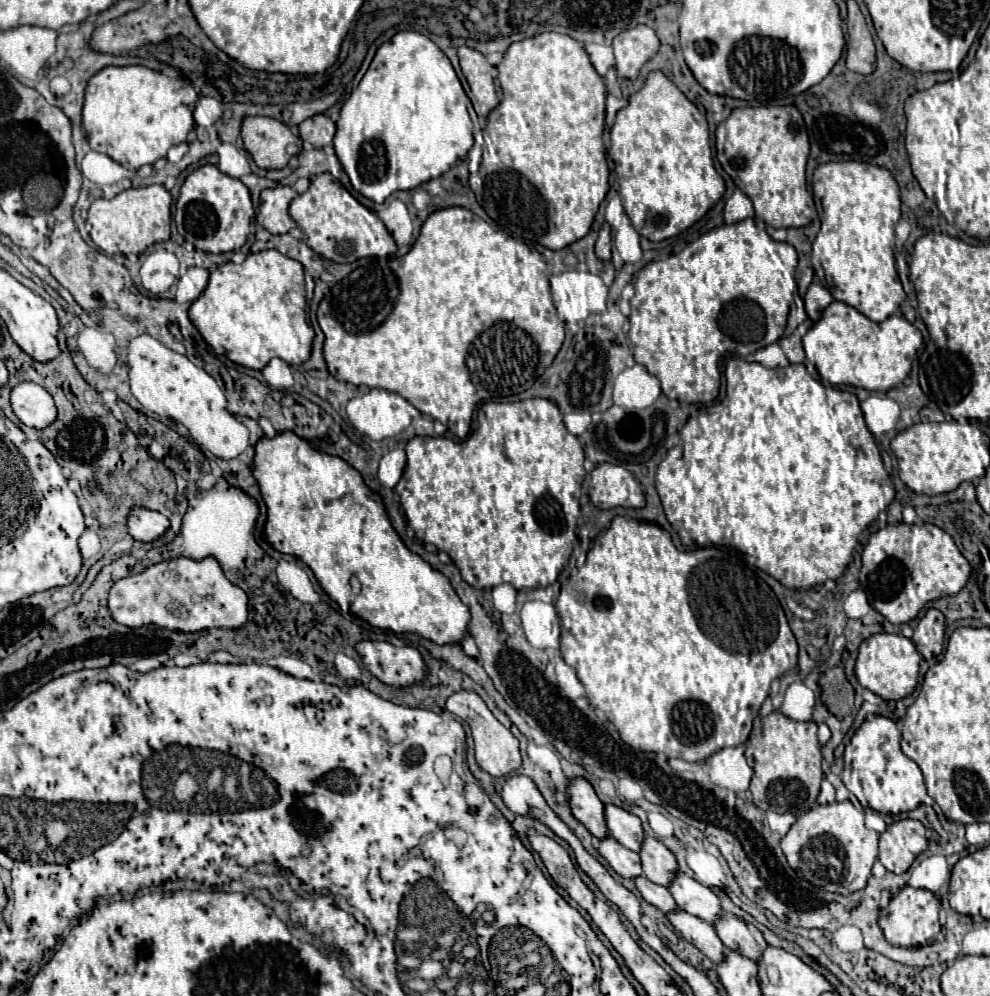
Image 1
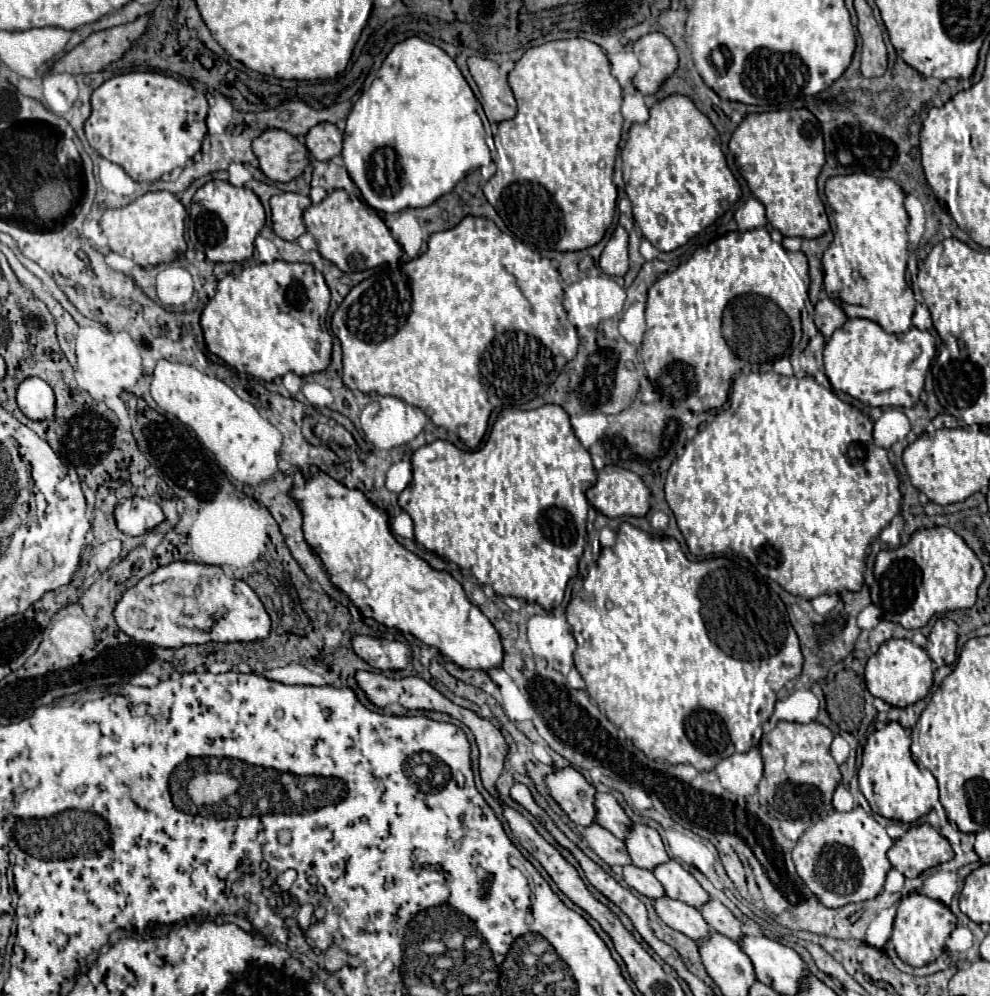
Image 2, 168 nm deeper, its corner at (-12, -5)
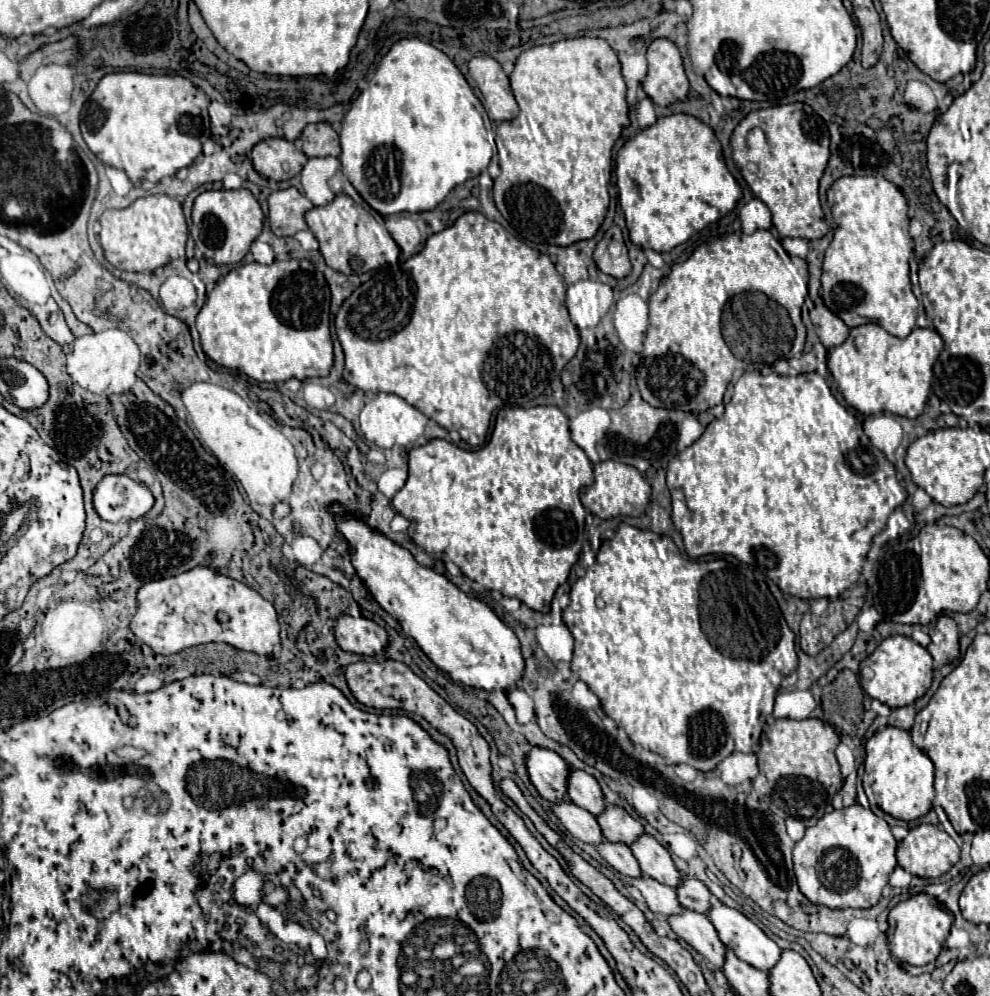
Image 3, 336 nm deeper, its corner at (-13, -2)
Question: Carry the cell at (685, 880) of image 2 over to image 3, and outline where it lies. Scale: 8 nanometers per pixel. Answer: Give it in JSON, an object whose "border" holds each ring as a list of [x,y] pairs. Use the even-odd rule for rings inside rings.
{"border":[[[639,835],[631,845],[629,845],[633,857],[637,859],[641,871],[659,883],[665,883],[669,887],[677,887],[679,881],[683,879],[683,873],[673,865],[673,859],[669,851],[657,843],[651,835]]]}

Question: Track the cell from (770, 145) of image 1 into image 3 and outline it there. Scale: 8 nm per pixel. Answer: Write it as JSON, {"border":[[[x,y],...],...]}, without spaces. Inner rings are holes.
{"border":[[[803,103],[777,105],[751,111],[731,135],[733,161],[743,179],[773,215],[781,237],[819,239],[827,233],[819,203],[819,179],[829,161],[829,131],[825,121]],[[807,133],[807,135],[805,135]]]}

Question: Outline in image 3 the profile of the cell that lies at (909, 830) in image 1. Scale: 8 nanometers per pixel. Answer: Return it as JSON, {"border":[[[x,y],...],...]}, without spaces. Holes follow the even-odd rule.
{"border":[[[921,823],[897,847],[899,865],[917,877],[939,877],[959,861],[959,845],[937,825]]]}

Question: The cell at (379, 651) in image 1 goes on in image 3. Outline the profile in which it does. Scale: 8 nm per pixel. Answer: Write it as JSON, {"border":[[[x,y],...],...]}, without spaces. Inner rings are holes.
{"border":[[[341,615],[335,619],[333,633],[337,645],[349,653],[367,657],[373,653],[381,653],[387,647],[385,629],[365,617],[355,619],[351,615]]]}

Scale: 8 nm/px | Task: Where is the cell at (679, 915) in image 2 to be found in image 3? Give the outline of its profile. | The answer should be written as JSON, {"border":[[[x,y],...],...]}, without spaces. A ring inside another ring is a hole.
{"border":[[[641,875],[631,879],[631,883],[641,891],[641,895],[647,901],[647,907],[655,913],[663,913],[663,915],[671,915],[671,913],[679,913],[681,905],[675,897],[675,889],[667,887],[659,881],[655,881],[653,877]]]}

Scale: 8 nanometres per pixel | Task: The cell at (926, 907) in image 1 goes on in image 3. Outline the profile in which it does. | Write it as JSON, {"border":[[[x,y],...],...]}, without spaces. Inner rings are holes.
{"border":[[[925,893],[913,895],[907,901],[897,903],[889,911],[887,939],[889,939],[891,955],[903,963],[909,963],[909,965],[933,963],[945,945],[951,925],[953,925],[951,913],[935,897],[925,895]]]}

